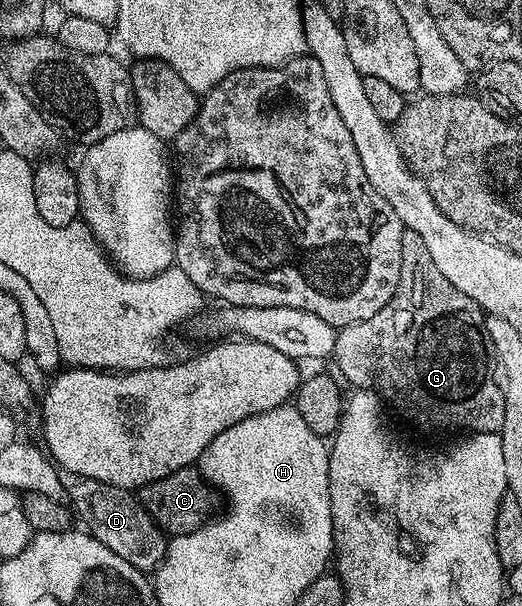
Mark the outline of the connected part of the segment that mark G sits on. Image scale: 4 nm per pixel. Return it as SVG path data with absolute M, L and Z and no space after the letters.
M403 229L400 280L396 284L396 292L392 296L392 300L388 300L388 304L384 304L384 308L380 308L380 312L376 312L376 316L363 322L348 324L338 330L332 362L338 365L339 371L337 370L337 373L343 379L346 377L351 382L351 387L359 390L371 390L373 394L377 394L382 399L383 403L390 405L391 402L396 409L402 410L404 417L411 418L418 426L431 426L434 430L466 430L462 432L496 434L501 431L504 424L504 392L498 387L498 382L494 378L492 351L486 336L486 320L487 315L471 298L464 296L464 292L460 292L460 288L456 288L456 284L448 284L448 280L444 280L440 268L436 268L431 254L428 253L428 247L425 246L424 240L420 240L420 236L416 236L416 232Z

